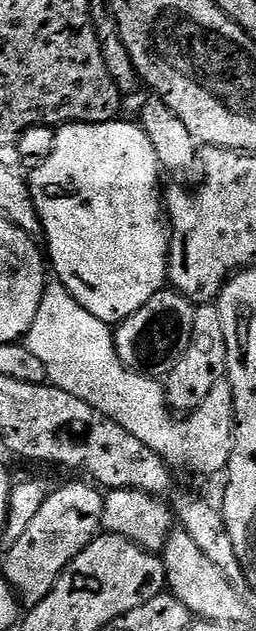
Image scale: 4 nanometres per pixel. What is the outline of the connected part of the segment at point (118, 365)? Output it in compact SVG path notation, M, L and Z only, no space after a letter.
M53 281L46 286L35 321L26 332L23 342L27 349L31 349L31 353L35 353L35 357L39 357L39 361L43 361L43 369L47 369L47 380L52 386L87 401L87 405L102 411L111 421L123 425L123 429L127 429L131 437L143 441L147 449L154 451L166 463L186 463L186 469L193 470L197 475L217 475L220 471L222 474L228 468L233 444L233 394L229 382L217 383L215 389L207 393L207 401L203 401L203 405L184 417L178 417L171 413L169 402L165 399L165 388L156 378L128 371L123 361L119 361L114 334L114 328L110 324L87 313L87 309L83 309L83 305L79 305L79 301L71 297L62 283Z

